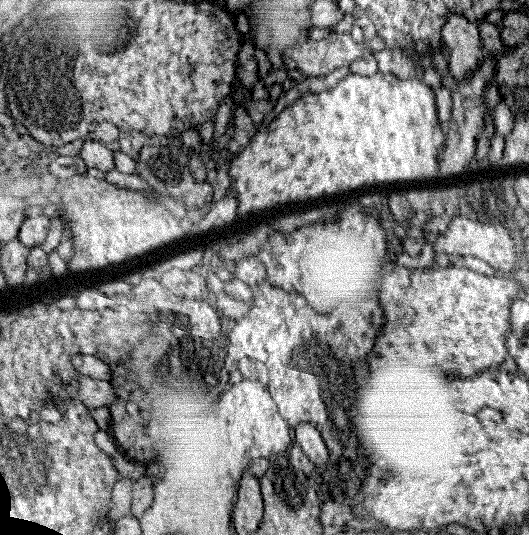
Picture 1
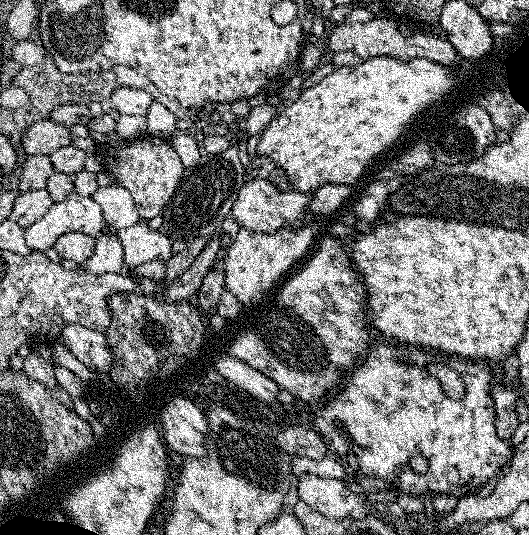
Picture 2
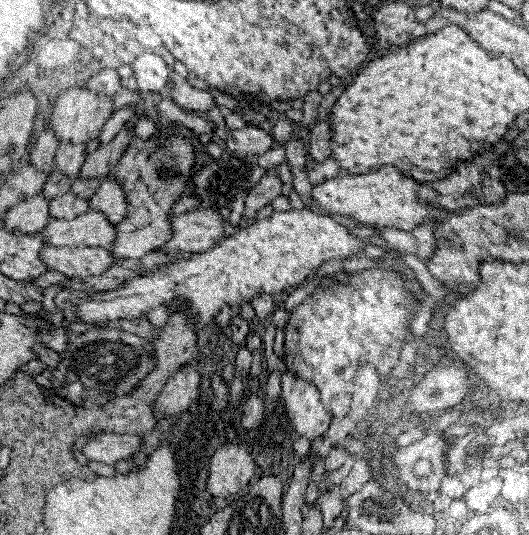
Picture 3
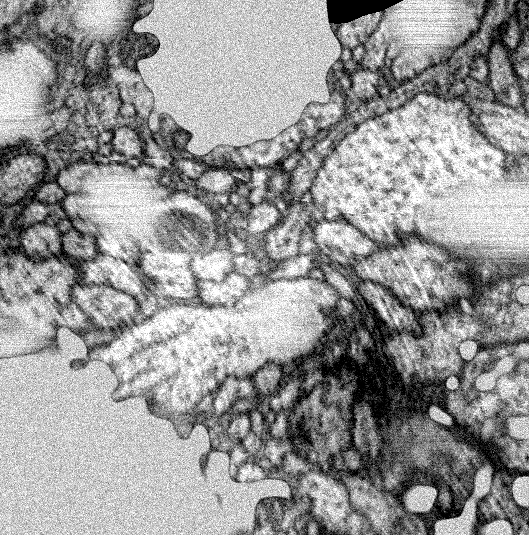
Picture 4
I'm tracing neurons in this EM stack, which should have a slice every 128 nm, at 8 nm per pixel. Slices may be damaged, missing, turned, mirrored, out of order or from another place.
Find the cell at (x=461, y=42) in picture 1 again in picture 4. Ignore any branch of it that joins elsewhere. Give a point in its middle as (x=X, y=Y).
(x=411, y=62)

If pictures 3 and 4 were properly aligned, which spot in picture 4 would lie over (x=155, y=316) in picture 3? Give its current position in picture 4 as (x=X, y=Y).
(x=155, y=382)

